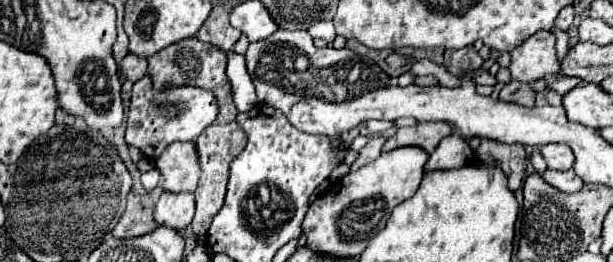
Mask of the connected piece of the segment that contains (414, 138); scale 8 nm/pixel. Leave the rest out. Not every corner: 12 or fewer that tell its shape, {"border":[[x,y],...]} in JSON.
{"border":[[420,122],[398,128],[382,148],[418,146],[428,154],[452,134],[446,122]]}

